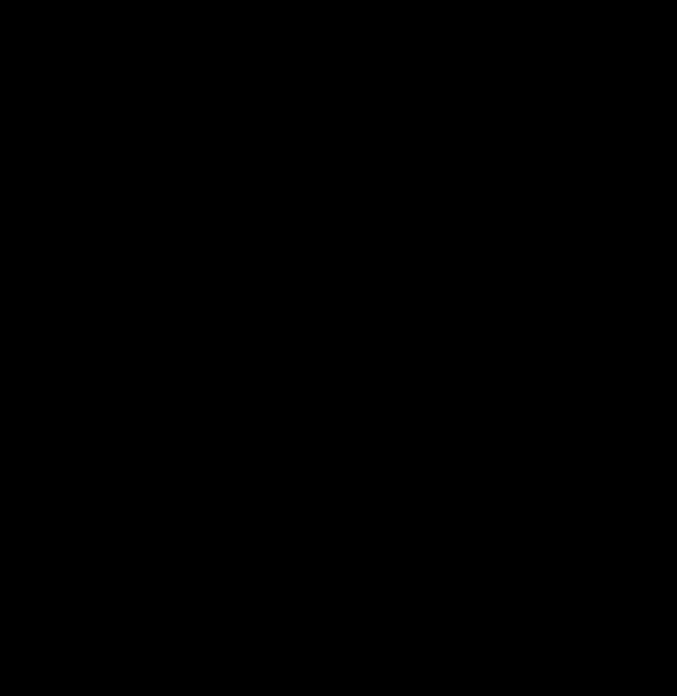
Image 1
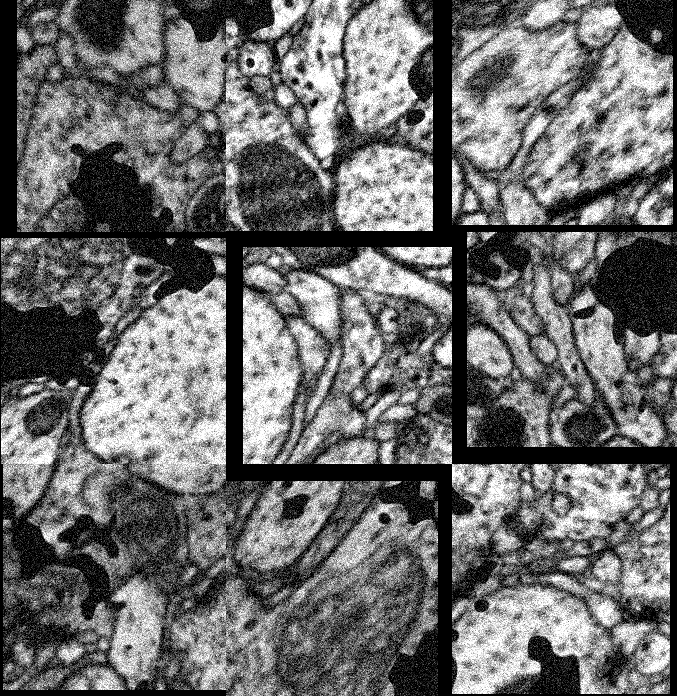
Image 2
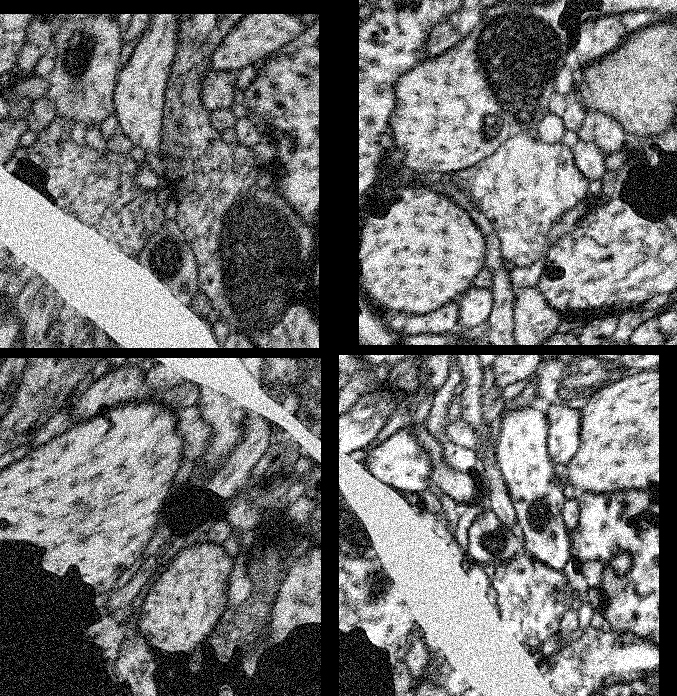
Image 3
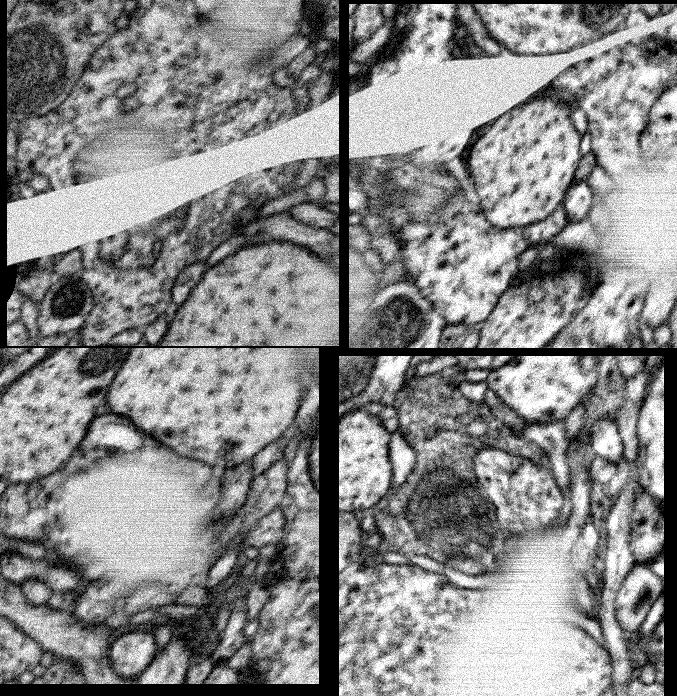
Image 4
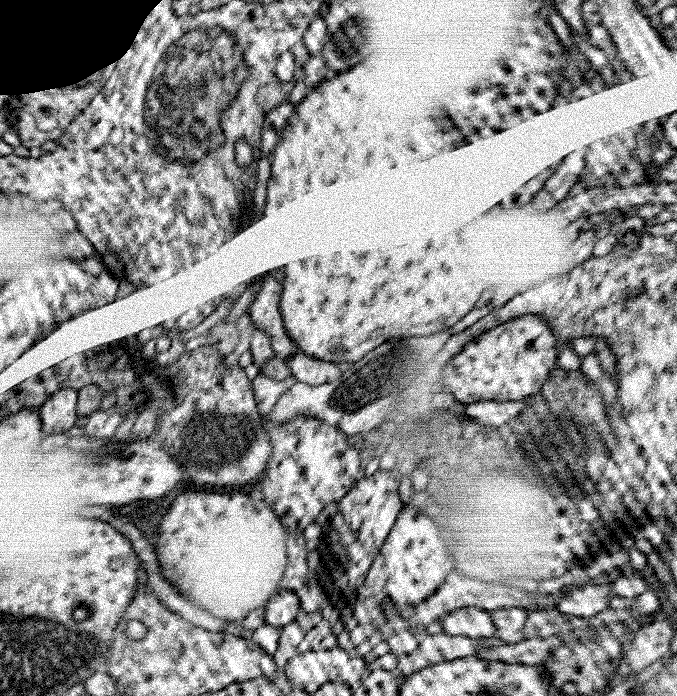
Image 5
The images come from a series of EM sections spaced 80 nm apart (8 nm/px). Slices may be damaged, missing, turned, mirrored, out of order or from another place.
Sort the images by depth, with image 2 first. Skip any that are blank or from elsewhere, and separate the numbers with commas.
2, 3, 5, 4

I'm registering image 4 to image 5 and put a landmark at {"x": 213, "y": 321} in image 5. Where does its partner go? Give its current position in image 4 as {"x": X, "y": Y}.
{"x": 296, "y": 167}

